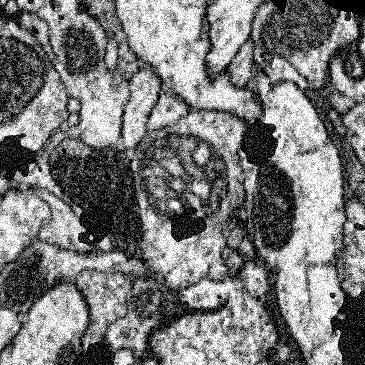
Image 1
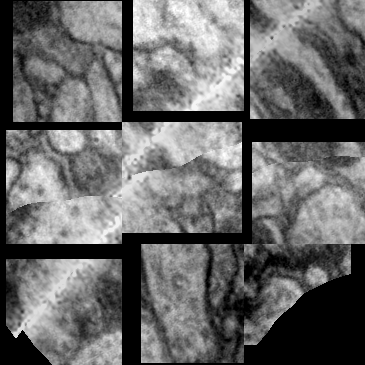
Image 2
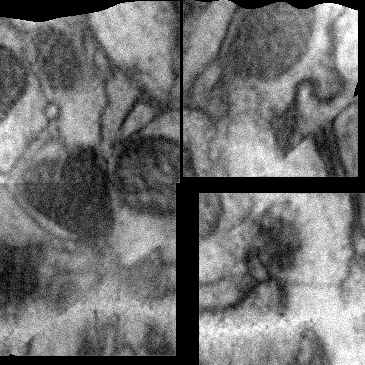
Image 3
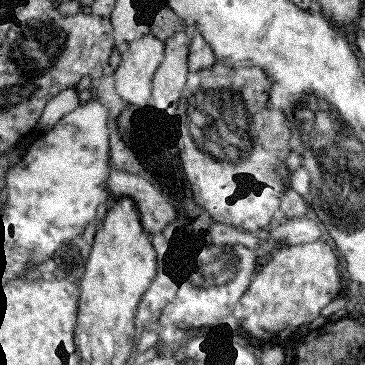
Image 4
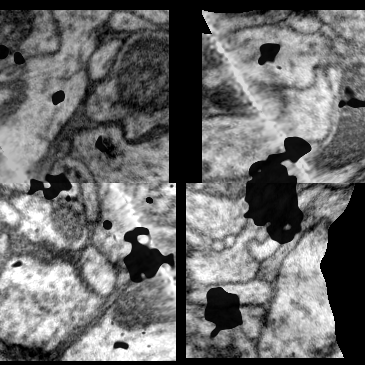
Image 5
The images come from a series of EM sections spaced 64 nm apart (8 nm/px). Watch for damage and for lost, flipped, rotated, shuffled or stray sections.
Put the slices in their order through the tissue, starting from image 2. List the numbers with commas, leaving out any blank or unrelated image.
2, 4, 5, 1, 3

